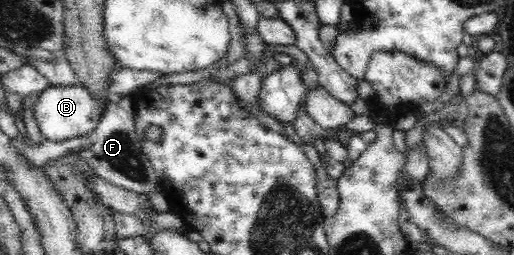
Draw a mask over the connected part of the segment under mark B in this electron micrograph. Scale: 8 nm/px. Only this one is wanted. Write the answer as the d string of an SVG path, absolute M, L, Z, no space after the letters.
M84 86L48 87L35 99L33 115L45 140L65 142L69 138L88 135L102 117L102 106Z

